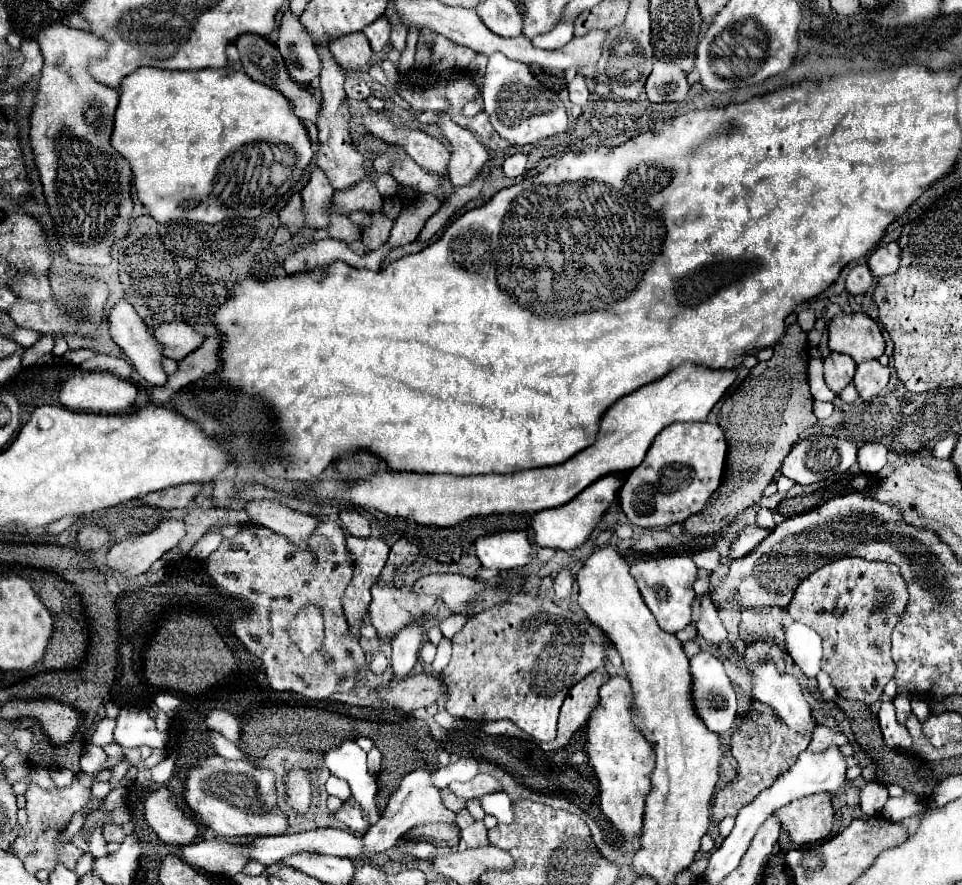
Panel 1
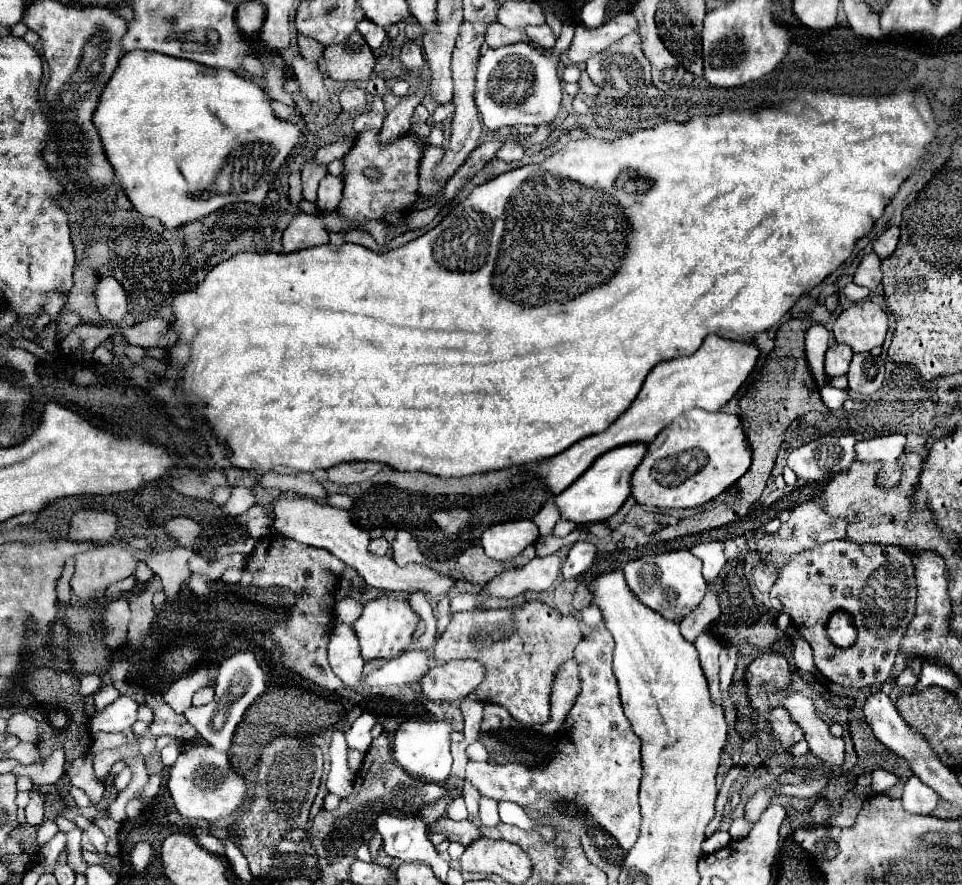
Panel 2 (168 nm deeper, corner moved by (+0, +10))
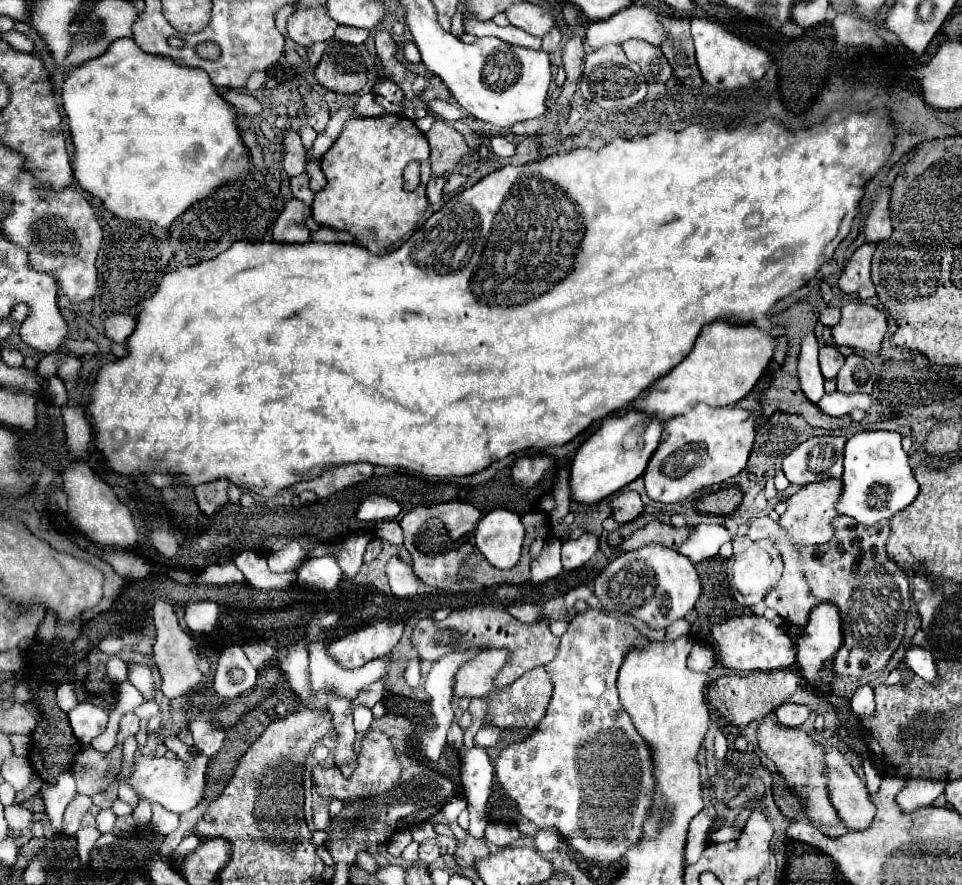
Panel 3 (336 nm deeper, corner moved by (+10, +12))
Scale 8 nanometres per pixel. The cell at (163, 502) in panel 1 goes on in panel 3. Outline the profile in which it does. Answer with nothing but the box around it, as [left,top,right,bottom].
[197,479,229,517]

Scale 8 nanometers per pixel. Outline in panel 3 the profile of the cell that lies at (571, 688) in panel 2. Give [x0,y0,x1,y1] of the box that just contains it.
[485,667,553,729]

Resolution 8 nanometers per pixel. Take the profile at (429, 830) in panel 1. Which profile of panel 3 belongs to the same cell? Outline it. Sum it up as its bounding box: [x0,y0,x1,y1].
[457,835,491,867]

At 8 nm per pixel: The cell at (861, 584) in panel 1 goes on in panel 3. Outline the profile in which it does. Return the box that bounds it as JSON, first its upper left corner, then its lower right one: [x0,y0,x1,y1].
[765,515,911,677]

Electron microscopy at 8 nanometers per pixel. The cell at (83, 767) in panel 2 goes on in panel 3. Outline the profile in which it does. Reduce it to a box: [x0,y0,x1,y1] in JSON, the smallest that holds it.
[63,795,92,837]

